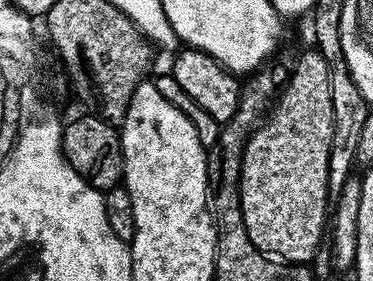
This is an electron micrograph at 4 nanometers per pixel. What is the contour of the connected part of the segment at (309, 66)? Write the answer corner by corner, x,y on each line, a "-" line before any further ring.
319,50
304,52
300,56
300,61
290,68
290,75
287,84
284,85
283,92
278,99
271,105
266,119
253,131
252,136
244,147
244,157
240,163
240,213
244,219
246,230
250,234
250,242
259,252
263,252
273,258
289,264
307,265
309,261
321,251
320,239
325,239
326,225
330,220
330,197
328,195
328,171
330,170
330,142
334,138
334,102
332,101
332,83
330,82
330,66
326,58

